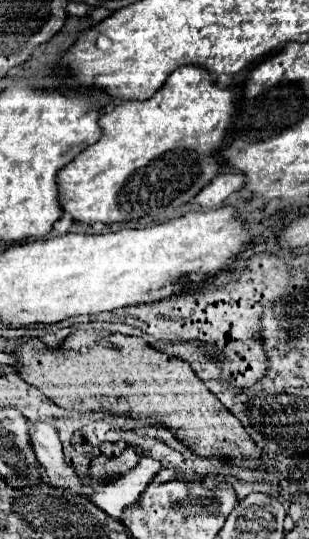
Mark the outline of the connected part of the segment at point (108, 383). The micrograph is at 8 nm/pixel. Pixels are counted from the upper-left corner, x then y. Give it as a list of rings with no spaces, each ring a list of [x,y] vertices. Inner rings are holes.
[[[77,333],[75,339],[69,337],[67,349],[45,349],[39,339],[31,339],[21,345],[17,359],[19,375],[67,411],[107,411],[141,419],[145,425],[163,425],[199,457],[219,457],[235,463],[243,457],[263,455],[239,419],[219,403],[189,363],[155,351],[141,337]]]

